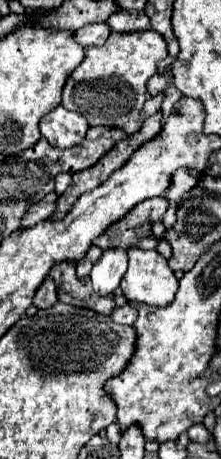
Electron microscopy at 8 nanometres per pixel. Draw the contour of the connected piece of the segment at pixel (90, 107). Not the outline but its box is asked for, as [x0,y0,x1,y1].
[62,29,168,135]

